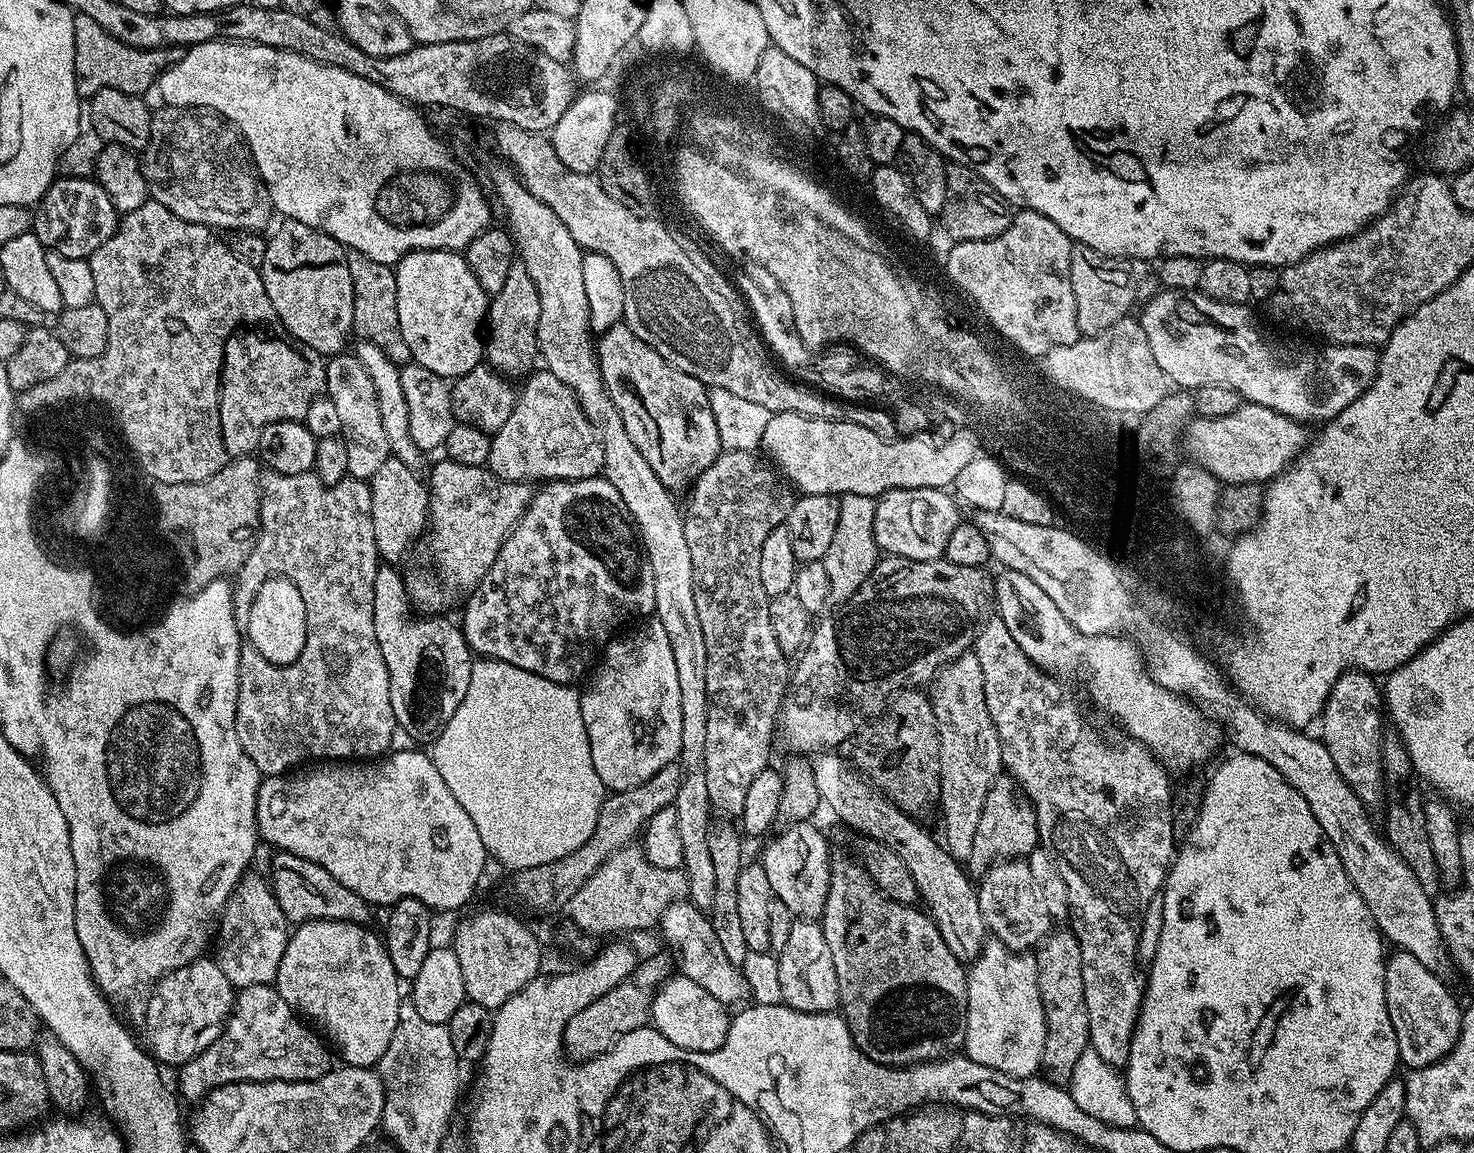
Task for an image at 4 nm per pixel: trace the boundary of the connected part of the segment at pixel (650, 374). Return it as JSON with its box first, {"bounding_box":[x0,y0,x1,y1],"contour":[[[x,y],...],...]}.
{"bounding_box":[595,322,722,494],"contour":[[[623,322],[605,329],[597,337],[595,350],[604,385],[615,409],[622,417],[626,434],[668,491],[673,494],[682,491],[685,493],[696,477],[722,452],[718,426],[714,421],[713,411],[708,406],[707,385],[698,382],[692,375],[684,374],[677,367],[670,366],[653,347],[646,345],[646,342],[638,338],[628,324]]]}

